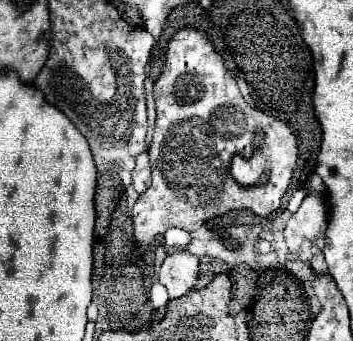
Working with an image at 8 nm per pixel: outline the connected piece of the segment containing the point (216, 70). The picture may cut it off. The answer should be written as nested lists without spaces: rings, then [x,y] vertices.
[[[184,28],[172,36],[166,62],[154,82],[154,98],[158,118],[148,148],[152,186],[140,194],[132,210],[134,238],[140,254],[146,252],[156,236],[172,226],[198,230],[204,222],[230,210],[252,210],[258,216],[268,216],[278,210],[286,192],[286,180],[278,180],[274,174],[266,184],[246,188],[230,176],[234,154],[252,148],[256,134],[266,128],[268,122],[276,122],[276,118],[264,116],[246,104],[220,52],[216,52],[202,30]]]

